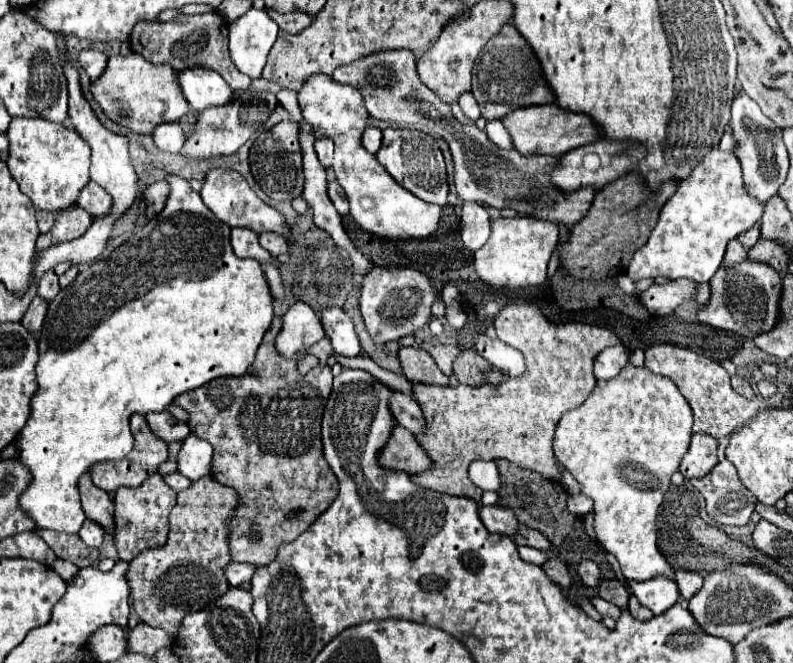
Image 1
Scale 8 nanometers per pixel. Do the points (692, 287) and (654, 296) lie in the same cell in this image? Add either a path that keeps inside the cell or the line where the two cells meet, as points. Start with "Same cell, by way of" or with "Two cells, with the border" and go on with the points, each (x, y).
Same cell, by way of (673, 289)

